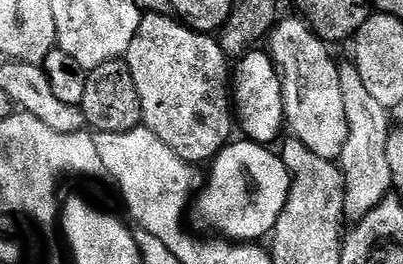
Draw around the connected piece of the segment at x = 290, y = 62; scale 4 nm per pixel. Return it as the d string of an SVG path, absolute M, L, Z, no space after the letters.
M279 19L268 37L268 51L270 55L273 56L274 63L277 64L279 73L282 77L282 97L284 98L284 106L286 107L285 123L288 125L289 131L290 128L294 131L291 133L294 133L295 139L304 142L314 154L320 154L325 160L337 161L344 150L344 142L348 142L348 114L344 114L344 90L340 90L340 74L338 73L339 61L337 59L333 60L333 58L330 57L331 45L323 40L322 37L318 35L317 31L310 27L305 19L297 19L298 20Z

